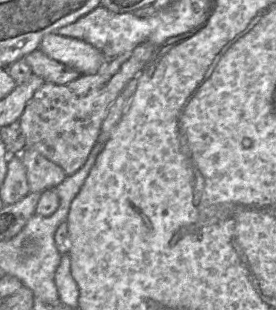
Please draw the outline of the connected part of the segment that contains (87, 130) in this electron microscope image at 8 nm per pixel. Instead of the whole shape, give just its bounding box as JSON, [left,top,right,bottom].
[18,42,156,176]

